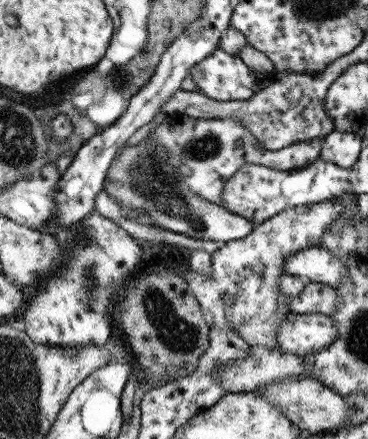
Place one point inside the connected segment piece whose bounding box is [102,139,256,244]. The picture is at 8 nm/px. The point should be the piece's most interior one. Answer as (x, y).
(141, 177)

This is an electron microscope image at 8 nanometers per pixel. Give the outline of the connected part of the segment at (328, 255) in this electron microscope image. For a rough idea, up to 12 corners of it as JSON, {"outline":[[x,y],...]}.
{"outline":[[314,245],[290,253],[284,273],[336,288],[346,266]]}

